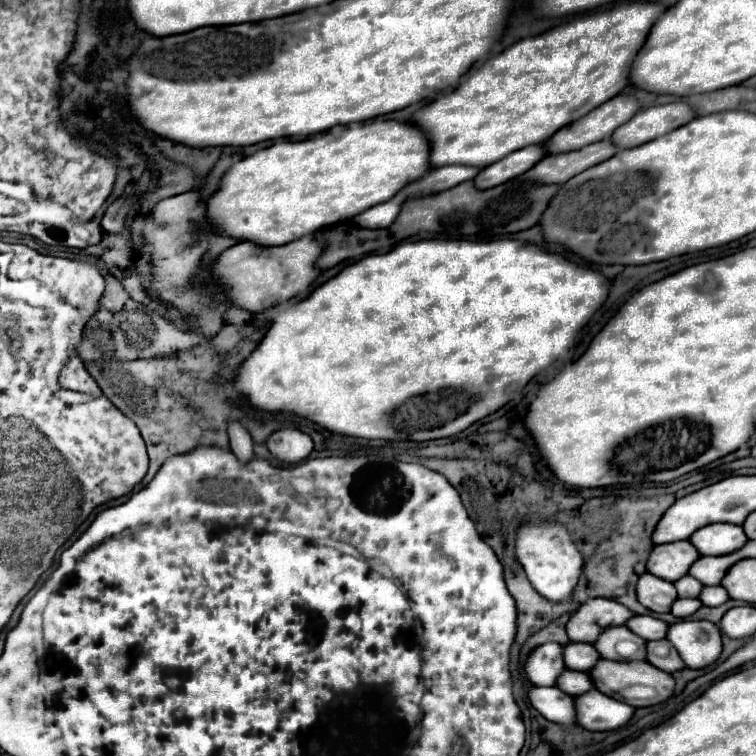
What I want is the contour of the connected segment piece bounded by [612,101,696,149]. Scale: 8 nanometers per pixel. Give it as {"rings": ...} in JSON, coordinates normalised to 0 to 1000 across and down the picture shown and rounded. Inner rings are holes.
{"rings":[[[905,134],[857,142],[844,147],[841,155],[836,155],[836,160],[815,171],[815,176],[810,179],[810,187],[815,187],[815,192],[825,197],[844,194],[884,173],[892,173],[894,168],[915,160],[918,155],[921,155],[918,142]]]}

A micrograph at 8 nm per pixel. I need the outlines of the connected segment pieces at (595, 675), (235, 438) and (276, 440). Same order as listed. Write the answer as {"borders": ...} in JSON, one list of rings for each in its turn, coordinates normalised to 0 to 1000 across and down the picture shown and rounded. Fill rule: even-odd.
{"borders":[[[[794,872],[794,880],[788,880],[788,885],[783,885],[783,901],[788,906],[791,914],[796,914],[804,922],[817,922],[828,930],[833,930],[836,935],[862,935],[870,930],[878,930],[884,922],[889,922],[892,917],[892,896],[876,885],[868,885],[865,880],[857,877],[847,877],[847,874],[804,874],[804,872]],[[841,909],[849,909],[849,919],[839,922]]],[[[302,557],[302,575],[304,575],[304,594],[307,599],[320,610],[331,610],[336,604],[333,597],[333,578],[325,570],[325,565],[315,557]]],[[[370,567],[352,581],[352,591],[365,607],[394,612],[413,597],[413,581],[394,567]]]]}

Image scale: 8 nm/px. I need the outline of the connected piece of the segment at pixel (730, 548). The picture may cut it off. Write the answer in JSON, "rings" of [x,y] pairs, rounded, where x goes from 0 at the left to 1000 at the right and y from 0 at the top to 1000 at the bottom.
{"rings":[[[942,692],[921,702],[913,710],[926,734],[963,734],[981,726],[989,718],[989,710],[981,697],[966,692]]]}

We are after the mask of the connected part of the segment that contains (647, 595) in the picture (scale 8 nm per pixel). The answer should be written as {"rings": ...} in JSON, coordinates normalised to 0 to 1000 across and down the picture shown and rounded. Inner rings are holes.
{"rings":[[[852,758],[847,763],[841,774],[841,784],[852,803],[868,803],[868,806],[860,806],[865,811],[886,811],[889,798],[897,792],[892,771],[878,769],[860,758]]]}

